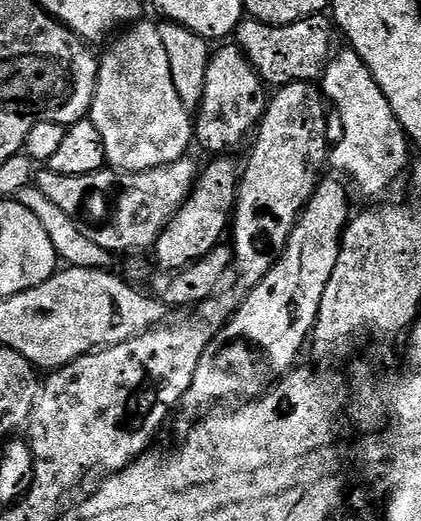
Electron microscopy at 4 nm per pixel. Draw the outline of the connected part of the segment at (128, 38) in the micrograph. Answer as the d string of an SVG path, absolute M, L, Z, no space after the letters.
M140 19L127 26L122 34L99 60L99 75L96 78L95 95L92 97L88 118L102 135L105 162L120 172L148 171L164 167L187 156L189 145L194 141L194 121L178 96L174 79L170 74L170 61L162 44L159 26Z

